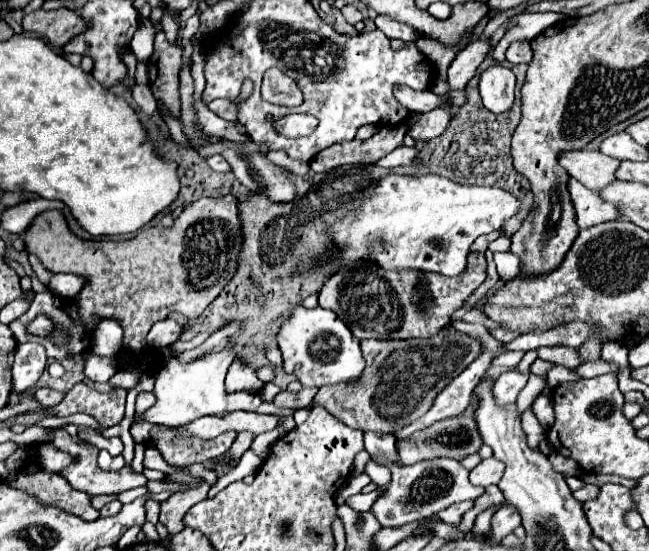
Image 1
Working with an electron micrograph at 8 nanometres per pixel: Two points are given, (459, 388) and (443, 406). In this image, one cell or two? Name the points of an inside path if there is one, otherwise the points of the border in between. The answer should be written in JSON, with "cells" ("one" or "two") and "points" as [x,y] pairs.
{"cells":"one","points":[[446,393]]}

